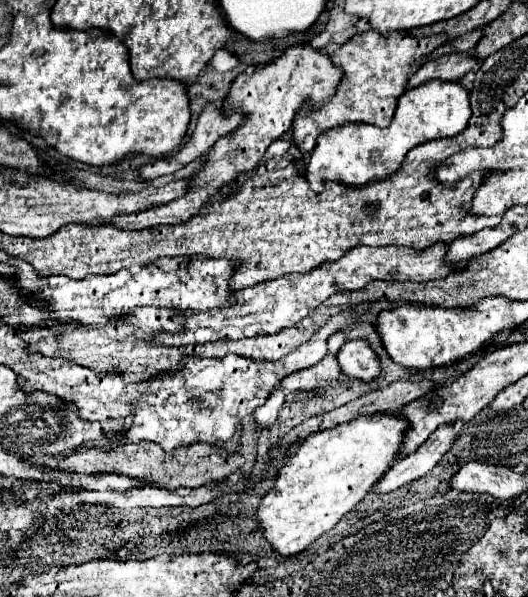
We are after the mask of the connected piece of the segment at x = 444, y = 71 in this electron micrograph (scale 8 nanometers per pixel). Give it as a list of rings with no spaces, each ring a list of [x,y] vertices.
[[[452,53],[452,55],[442,55],[438,59],[426,61],[408,81],[408,87],[418,87],[426,81],[440,79],[440,81],[458,81],[462,75],[468,71],[476,69],[480,65],[478,59],[474,59],[470,53]]]

